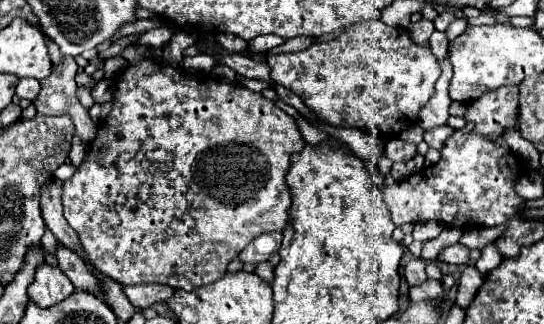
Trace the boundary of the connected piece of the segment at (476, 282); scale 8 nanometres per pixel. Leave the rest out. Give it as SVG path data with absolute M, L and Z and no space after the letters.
M466 265L460 277L460 285L458 285L458 299L456 303L460 307L468 307L468 303L474 299L476 291L480 289L480 285L484 283L484 275L474 267L474 265Z

